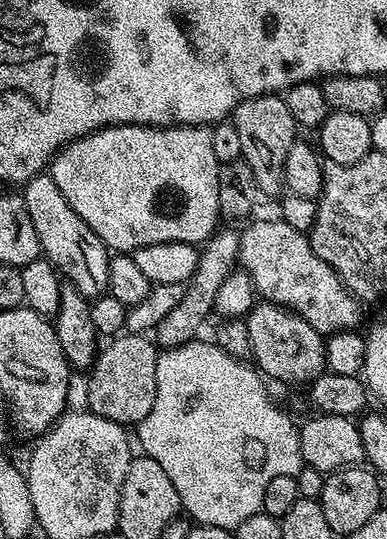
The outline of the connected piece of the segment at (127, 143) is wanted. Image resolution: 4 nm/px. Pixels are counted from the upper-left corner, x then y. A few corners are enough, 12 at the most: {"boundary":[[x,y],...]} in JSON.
{"boundary":[[105,126],[50,163],[109,251],[203,244],[208,126]]}

